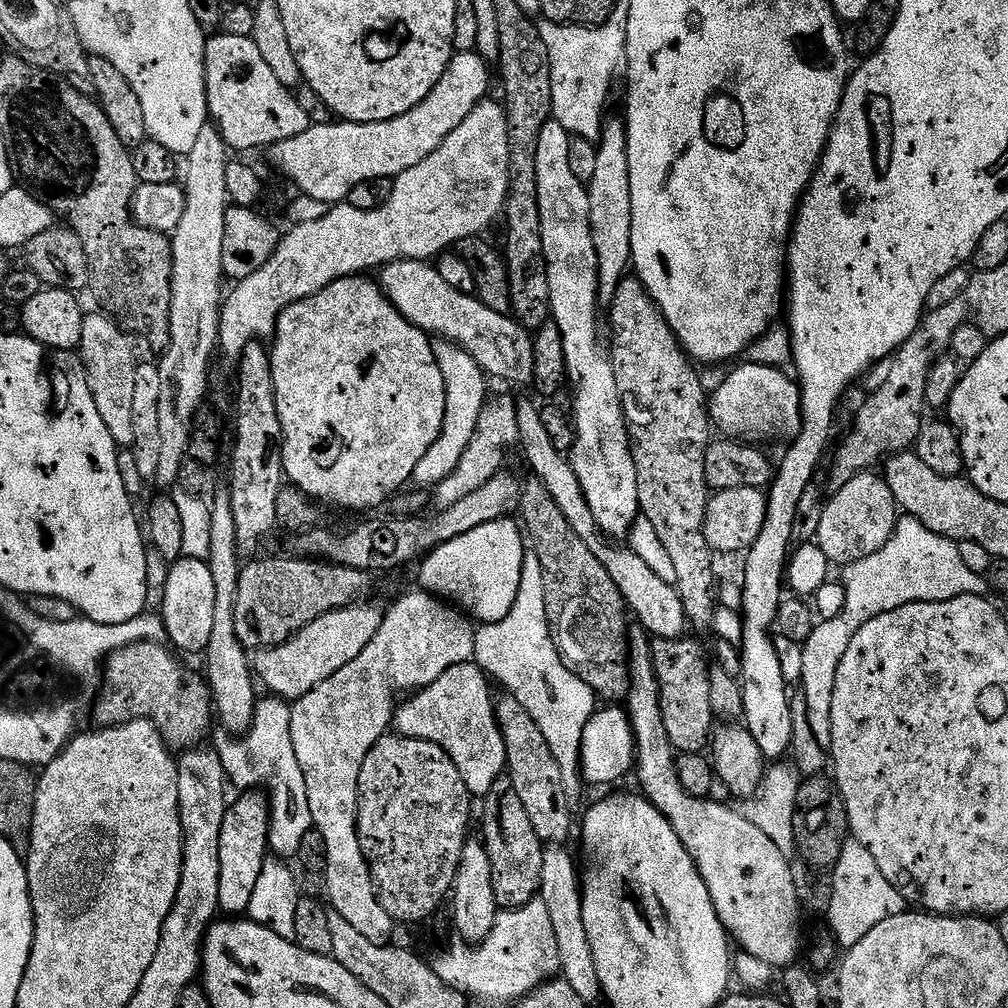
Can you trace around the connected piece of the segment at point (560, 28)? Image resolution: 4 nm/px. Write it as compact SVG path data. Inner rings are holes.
M618 6L610 14L608 23L599 26L556 24L553 20L541 19L538 27L542 42L546 42L546 54L550 54L552 119L558 121L571 137L599 141L612 83L626 64L627 7Z

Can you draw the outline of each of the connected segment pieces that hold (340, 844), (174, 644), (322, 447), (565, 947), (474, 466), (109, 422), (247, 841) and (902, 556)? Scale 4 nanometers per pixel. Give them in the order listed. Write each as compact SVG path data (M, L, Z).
M423 590L408 592L401 600L396 600L384 613L384 621L374 634L370 646L354 658L354 662L346 662L338 674L330 674L326 682L318 682L310 694L306 694L291 705L290 735L294 744L294 752L302 775L306 780L306 795L309 799L310 814L315 831L322 834L322 842L326 846L326 866L322 879L328 883L328 900L331 911L342 914L354 930L358 930L370 942L387 944L393 938L394 922L390 914L380 905L376 897L376 887L368 869L368 858L362 854L360 835L356 829L356 807L358 806L358 778L362 770L362 762L366 762L366 754L393 727L394 713L398 707L396 692L412 694L417 690L430 686L450 666L469 663L476 655L476 628L473 621L463 611L457 610L451 603L445 602Z
M183 557L169 567L166 586L162 593L159 615L164 617L167 643L177 653L207 653L210 633L214 630L214 574L210 574L207 559Z
M364 274L347 276L338 282L330 282L330 286L318 290L318 294L310 298L294 302L278 318L276 331L270 340L274 394L278 398L278 418L284 435L284 475L313 501L342 506L349 513L376 508L386 503L388 496L389 500L395 497L405 487L403 484L412 480L414 470L418 470L418 462L422 462L426 450L430 450L438 434L442 434L442 422L446 418L446 382L442 378L442 370L438 370L429 333L413 326L391 304L379 283L368 279L372 278Z
M548 846L542 862L542 882L538 899L546 902L550 922L554 925L554 936L558 938L558 958L562 978L589 1006L601 999L598 982L598 966L594 966L594 950L590 950L590 938L586 934L586 922L582 922L582 872L578 860L564 846Z
M493 395L487 401L478 418L478 426L474 430L474 438L470 438L470 446L466 446L466 454L462 454L462 462L441 482L435 485L436 500L441 509L446 509L461 498L468 497L478 486L486 486L494 474L498 474L505 467L504 451L515 449L518 444L518 410L516 400L508 396Z
M85 315L78 355L84 361L90 390L94 394L94 406L98 406L102 422L106 422L106 430L110 430L110 438L114 438L118 446L131 446L134 442L134 374L138 357L132 349L129 333L111 316L99 315Z
M249 790L229 803L222 818L222 835L218 837L218 902L220 912L236 918L247 913L254 886L262 873L264 861L270 856L268 844L269 801L260 790Z
M907 514L897 519L896 529L882 550L870 554L870 558L855 560L843 572L846 606L842 606L842 614L838 614L838 618L820 620L802 644L803 665L799 685L806 700L806 717L815 741L827 750L831 749L834 734L834 718L830 718L834 711L834 678L838 678L838 666L842 666L850 638L854 638L866 622L907 604L946 602L959 596L984 596L989 591L987 579L974 574L974 570L962 562L957 541L934 534L934 530L926 530L922 522Z

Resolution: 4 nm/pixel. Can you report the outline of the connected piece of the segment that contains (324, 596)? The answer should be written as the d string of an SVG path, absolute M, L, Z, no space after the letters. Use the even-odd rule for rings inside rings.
M276 556L273 560L264 559L249 559L241 567L238 578L238 594L234 602L234 634L238 634L238 642L242 642L246 650L277 648L297 632L301 632L310 622L322 618L322 614L336 612L339 608L349 608L354 602L369 599L368 591L372 588L373 577L357 568L319 562L312 558L283 560L282 557Z

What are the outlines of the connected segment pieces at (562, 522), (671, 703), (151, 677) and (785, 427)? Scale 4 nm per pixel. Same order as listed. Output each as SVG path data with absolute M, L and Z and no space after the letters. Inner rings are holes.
M535 478L523 481L524 489L520 499L519 519L522 521L523 531L526 533L527 543L531 551L538 554L538 562L542 562L542 582L544 583L544 597L546 598L546 614L548 628L552 632L552 639L560 649L560 657L564 665L573 672L597 697L604 702L624 702L628 699L628 633L630 631L630 613L618 586L614 586L614 578L590 554L590 546L574 534L574 526L566 522L566 514L550 498L550 490L542 486L542 482Z
M652 640L652 661L660 687L662 722L677 753L703 753L711 745L714 717L710 706L710 659L696 640Z
M139 640L136 644L113 652L107 657L102 668L103 687L99 689L98 699L94 704L97 720L95 723L100 726L111 726L125 724L131 720L148 720L160 731L160 737L169 749L187 750L203 745L208 727L214 724L212 694L203 675L195 676L194 673L187 672L176 659L178 659L177 653L171 647L151 640Z
M737 363L737 368L710 392L708 415L711 423L720 427L719 435L751 445L760 442L756 440L780 440L783 436L797 436L802 419L799 383L793 377L791 380L787 376L789 373L783 368L740 363Z

